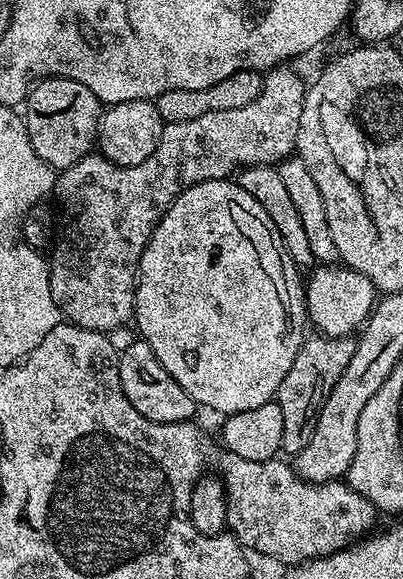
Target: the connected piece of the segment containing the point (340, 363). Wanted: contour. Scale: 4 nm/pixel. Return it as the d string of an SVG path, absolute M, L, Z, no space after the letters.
M321 333L311 334L302 340L302 347L296 353L296 361L292 361L292 369L288 369L284 381L280 381L276 396L280 413L284 416L282 451L288 453L287 456L298 455L300 449L308 445L308 437L312 437L312 429L316 429L318 410L352 361L355 344L355 340L350 337L331 337Z

